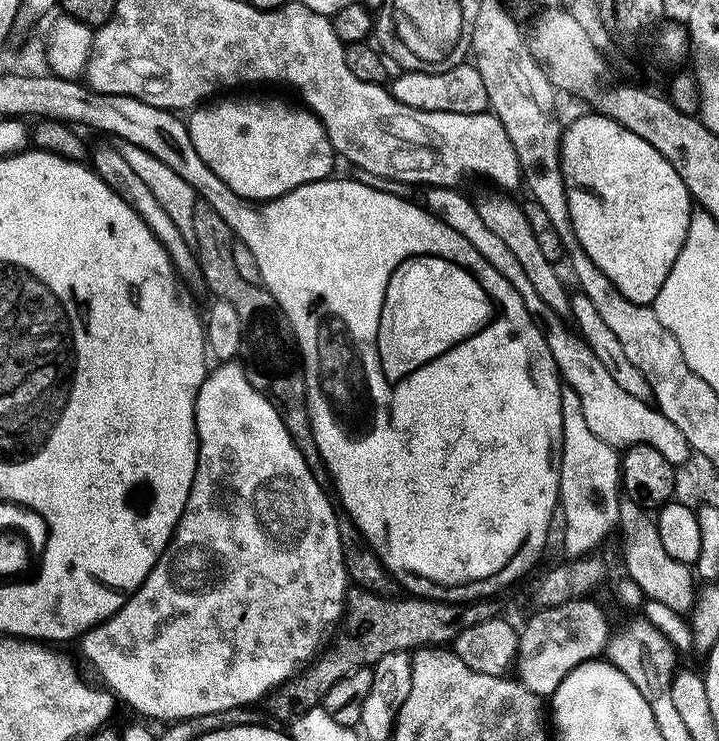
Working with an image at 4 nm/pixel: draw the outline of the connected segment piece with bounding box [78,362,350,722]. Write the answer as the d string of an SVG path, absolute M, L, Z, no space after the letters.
M224 362L220 368L211 373L205 380L206 386L222 386L226 390L226 398L222 400L222 408L228 412L228 438L212 438L214 426L212 422L202 422L202 430L196 430L199 441L200 461L194 478L194 486L190 490L190 502L178 522L176 532L164 551L164 557L154 566L150 578L137 592L129 598L127 606L118 614L111 616L105 624L100 624L87 632L79 641L78 647L84 651L84 660L101 676L103 687L107 688L117 701L129 704L145 721L168 720L164 722L183 722L199 716L222 714L235 708L256 706L256 703L267 701L268 697L287 684L305 666L321 655L325 647L324 639L332 627L339 625L346 615L350 579L347 564L344 561L344 545L339 537L339 515L332 509L333 501L314 482L314 474L310 474L310 466L306 466L306 458L298 454L298 446L290 438L278 410L248 380L248 373L239 363Z

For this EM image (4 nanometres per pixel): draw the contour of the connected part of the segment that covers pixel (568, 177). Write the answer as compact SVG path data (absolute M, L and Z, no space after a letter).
M587 115L563 129L560 143L564 183L576 237L586 254L590 254L594 266L598 266L630 302L655 305L662 286L666 286L666 278L670 278L670 270L674 270L674 262L678 262L678 254L684 249L694 211L692 195L688 193L686 182L678 178L678 170L674 170L650 142L604 116Z

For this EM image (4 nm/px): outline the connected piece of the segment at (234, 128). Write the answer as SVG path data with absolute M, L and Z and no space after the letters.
M219 100L212 102L217 104L197 107L187 117L188 136L202 162L206 162L206 166L222 178L230 190L237 192L241 200L277 200L302 186L317 184L333 175L332 167L338 163L338 157L332 149L328 131L311 112L303 107L291 108L280 100Z

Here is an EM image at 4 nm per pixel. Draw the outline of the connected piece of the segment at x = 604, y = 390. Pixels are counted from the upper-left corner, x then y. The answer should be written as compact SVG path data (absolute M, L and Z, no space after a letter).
M508 256L504 261L496 264L498 274L506 278L518 290L518 294L526 302L526 310L536 319L537 324L544 330L544 337L550 346L550 354L554 354L556 368L560 372L563 383L582 398L582 410L586 414L586 422L590 425L590 430L602 438L610 447L617 450L627 450L635 448L636 445L650 446L666 458L673 466L681 466L688 459L693 459L692 447L686 442L682 430L674 426L674 422L667 420L662 413L656 411L651 403L634 398L634 394L626 394L614 378L610 378L610 373L606 371L606 366L598 362L594 350L590 350L587 343L571 327L567 328L565 321L557 316L542 298L538 298L538 290L530 286L530 278L518 266L518 258Z

